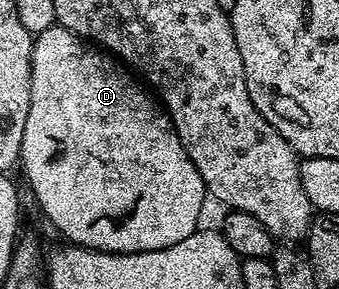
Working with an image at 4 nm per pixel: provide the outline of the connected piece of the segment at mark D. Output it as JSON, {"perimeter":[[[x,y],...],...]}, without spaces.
{"perimeter":[[[56,23],[48,31],[34,37],[30,106],[28,107],[28,123],[24,123],[20,169],[26,172],[26,181],[30,184],[30,189],[34,192],[43,215],[66,236],[65,240],[81,245],[84,249],[97,249],[99,253],[160,251],[164,247],[181,243],[183,239],[188,239],[188,235],[198,232],[200,228],[198,220],[202,217],[202,208],[205,207],[206,201],[208,202],[204,179],[200,179],[200,171],[196,171],[196,163],[188,159],[188,151],[184,151],[184,143],[180,143],[180,135],[176,135],[176,127],[166,116],[165,108],[141,84],[138,86],[129,75],[131,76],[109,52],[98,47],[91,47],[83,38],[77,37],[75,33],[68,31],[62,25]]]}

